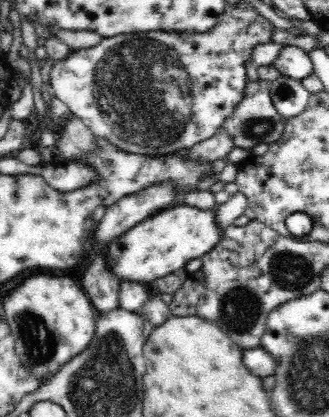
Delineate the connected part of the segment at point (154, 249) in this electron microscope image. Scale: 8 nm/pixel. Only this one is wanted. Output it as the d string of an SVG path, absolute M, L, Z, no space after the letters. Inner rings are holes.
M185 204L167 208L135 224L121 236L113 238L111 244L107 244L107 248L103 250L103 262L113 274L113 278L117 278L119 282L155 284L165 276L185 268L187 262L201 258L215 244L219 244L219 236L223 234L223 230L215 226L215 212L217 210L205 212Z

